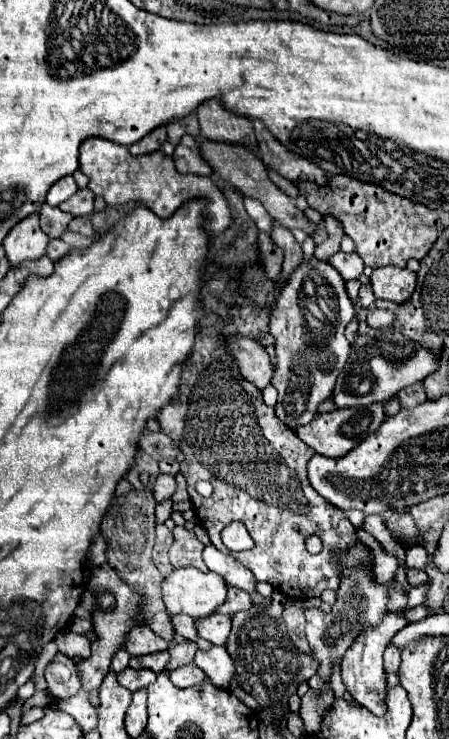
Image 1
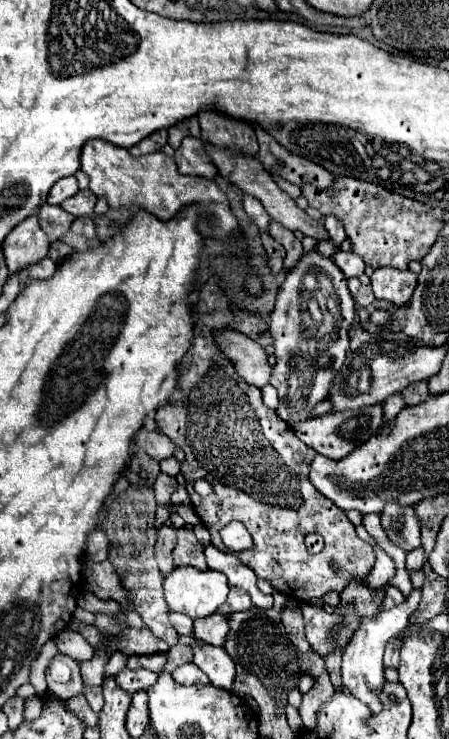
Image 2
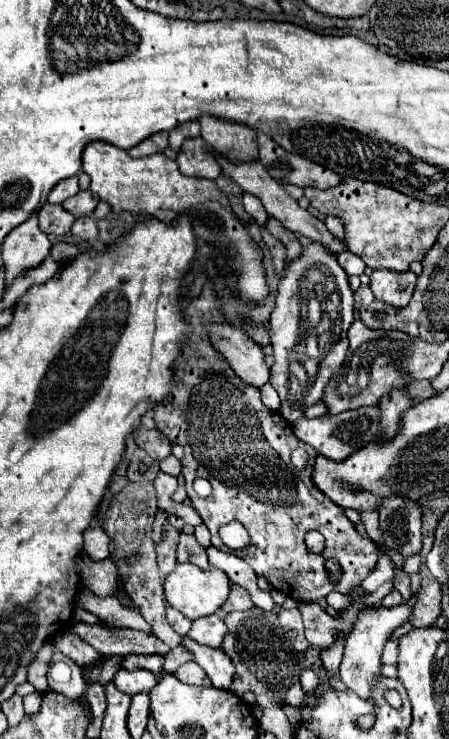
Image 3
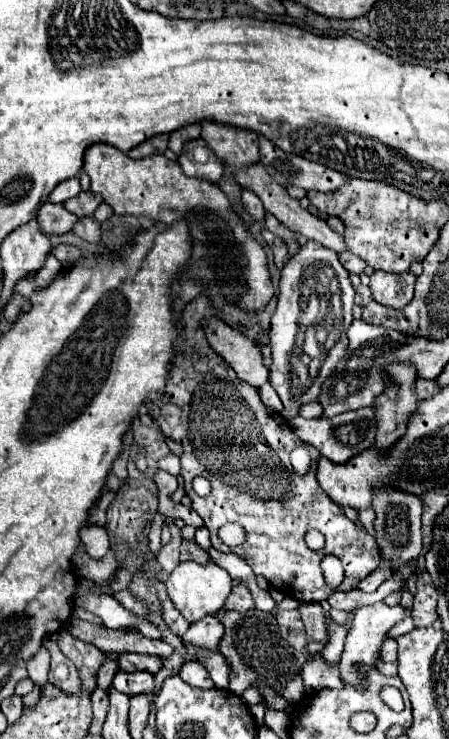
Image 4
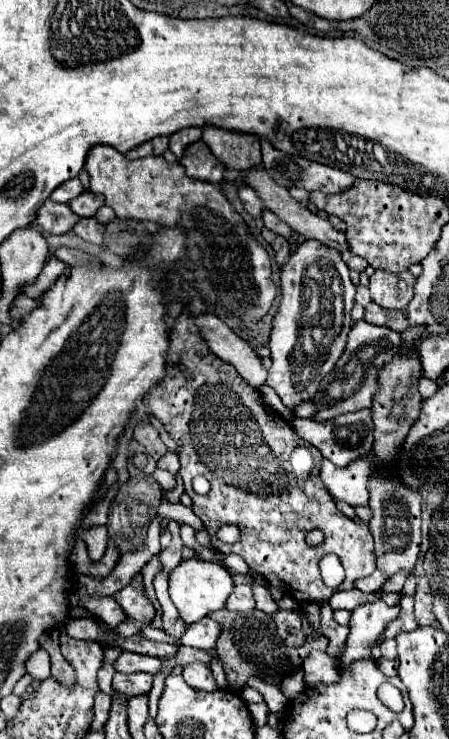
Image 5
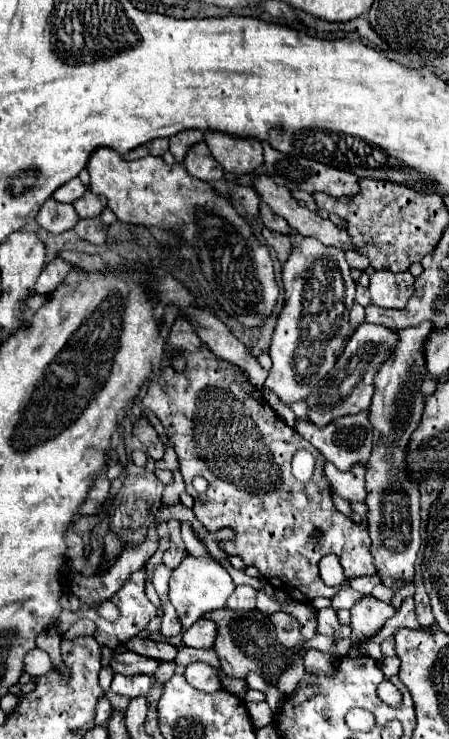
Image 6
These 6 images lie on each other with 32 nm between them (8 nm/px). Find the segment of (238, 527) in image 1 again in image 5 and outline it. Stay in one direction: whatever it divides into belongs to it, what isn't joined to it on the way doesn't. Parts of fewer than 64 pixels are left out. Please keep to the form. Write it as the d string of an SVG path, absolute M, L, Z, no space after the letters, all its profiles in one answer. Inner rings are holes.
M224 525L218 532L218 539L228 544L234 544L241 536L241 532L236 525Z

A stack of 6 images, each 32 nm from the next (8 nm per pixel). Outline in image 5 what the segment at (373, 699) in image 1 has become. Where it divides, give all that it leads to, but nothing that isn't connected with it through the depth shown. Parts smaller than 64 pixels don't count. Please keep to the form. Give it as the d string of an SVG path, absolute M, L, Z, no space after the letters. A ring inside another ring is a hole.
M382 600L354 608L350 618L350 634L340 658L340 668L346 670L346 666L356 660L374 660L372 648L382 642L384 630L398 616L400 606L388 606Z

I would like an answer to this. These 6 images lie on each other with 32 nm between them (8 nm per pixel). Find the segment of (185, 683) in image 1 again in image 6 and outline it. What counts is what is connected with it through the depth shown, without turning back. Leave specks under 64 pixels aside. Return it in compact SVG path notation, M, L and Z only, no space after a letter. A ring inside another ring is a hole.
M194 662L186 666L184 676L190 686L202 690L202 692L216 692L220 690L220 680L216 676L216 670L204 662Z

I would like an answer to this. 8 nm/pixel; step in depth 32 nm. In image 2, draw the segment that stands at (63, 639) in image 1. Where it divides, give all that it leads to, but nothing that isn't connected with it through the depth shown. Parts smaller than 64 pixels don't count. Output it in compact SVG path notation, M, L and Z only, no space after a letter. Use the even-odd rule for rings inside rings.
M62 630L54 636L54 642L56 642L58 650L62 650L62 654L74 658L76 662L84 662L94 656L90 642L86 642L86 638L82 638L78 632Z

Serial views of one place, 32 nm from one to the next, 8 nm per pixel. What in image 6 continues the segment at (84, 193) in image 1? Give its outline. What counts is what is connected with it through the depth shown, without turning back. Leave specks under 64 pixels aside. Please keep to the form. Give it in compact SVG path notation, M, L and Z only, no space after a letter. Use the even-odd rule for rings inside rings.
M88 190L82 198L78 198L78 202L72 202L72 206L80 218L94 218L102 212L102 208L106 206L106 200Z

